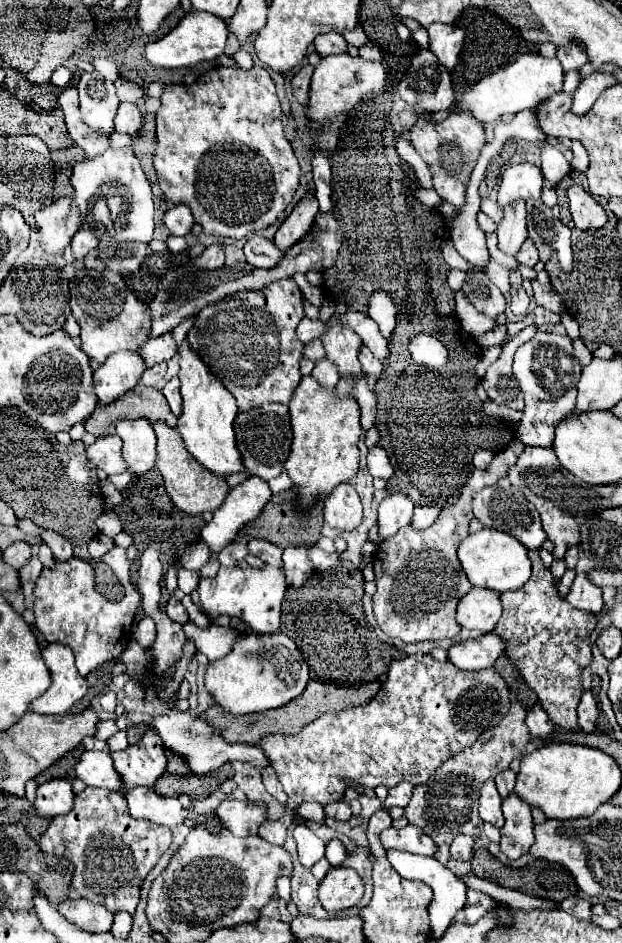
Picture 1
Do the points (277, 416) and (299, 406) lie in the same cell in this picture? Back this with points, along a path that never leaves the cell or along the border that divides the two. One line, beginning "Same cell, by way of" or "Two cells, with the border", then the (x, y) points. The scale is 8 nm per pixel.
Two cells, with the border (285, 472), (284, 463), (287, 461), (287, 458), (289, 457), (293, 439), (291, 417), (289, 407), (287, 406), (287, 404)

